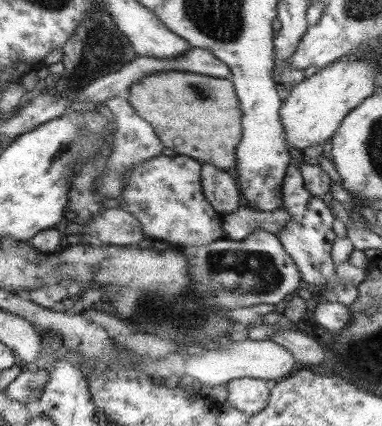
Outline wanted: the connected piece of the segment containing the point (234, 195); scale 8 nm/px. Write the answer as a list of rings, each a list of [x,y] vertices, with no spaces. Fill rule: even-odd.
[[[209,163],[201,164],[199,171],[201,190],[208,203],[221,216],[234,213],[242,205],[237,181],[224,170]]]

